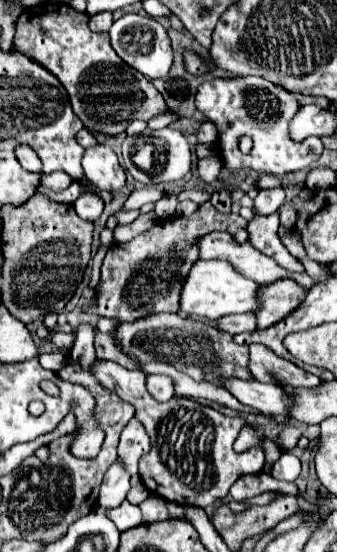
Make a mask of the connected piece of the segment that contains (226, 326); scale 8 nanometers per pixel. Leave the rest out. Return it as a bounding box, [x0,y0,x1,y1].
[216,314,256,334]

